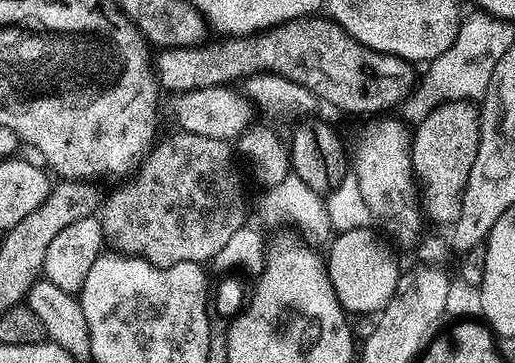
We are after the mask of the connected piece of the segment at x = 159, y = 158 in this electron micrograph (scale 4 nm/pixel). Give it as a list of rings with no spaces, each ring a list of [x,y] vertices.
[[[176,131],[165,141],[158,140],[148,152],[148,155],[142,160],[142,167],[136,170],[137,175],[133,181],[126,183],[122,189],[114,191],[110,197],[104,198],[103,204],[99,209],[99,220],[101,222],[101,236],[104,244],[109,245],[110,250],[116,251],[118,254],[126,257],[142,257],[147,263],[163,267],[171,267],[175,263],[209,263],[212,262],[213,256],[231,240],[231,235],[235,235],[235,231],[246,228],[245,212],[250,212],[251,205],[245,202],[245,185],[241,182],[241,173],[237,170],[237,165],[233,162],[233,153],[235,149],[230,142],[219,139],[211,139],[207,135],[195,135],[194,133],[186,133],[184,131]]]

